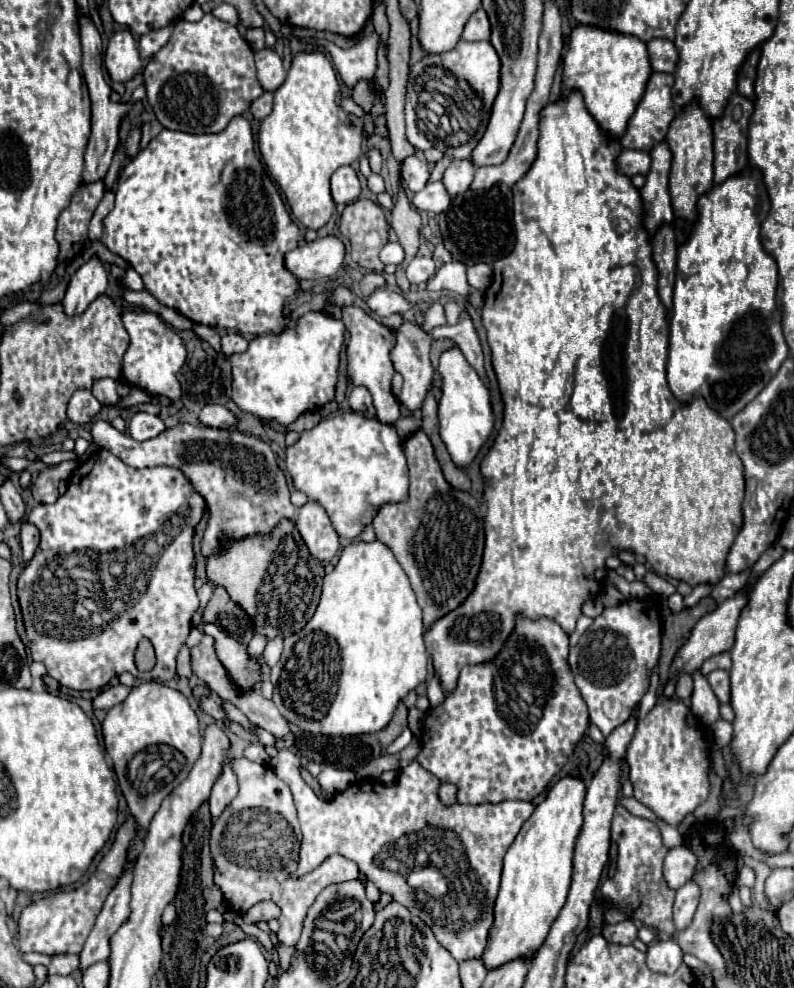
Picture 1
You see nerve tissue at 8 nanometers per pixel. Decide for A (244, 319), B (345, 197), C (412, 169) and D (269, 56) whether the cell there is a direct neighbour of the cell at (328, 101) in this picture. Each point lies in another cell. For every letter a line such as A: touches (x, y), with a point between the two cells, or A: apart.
A: touches (278, 188)
B: touches (329, 184)
C: apart
D: touches (283, 81)

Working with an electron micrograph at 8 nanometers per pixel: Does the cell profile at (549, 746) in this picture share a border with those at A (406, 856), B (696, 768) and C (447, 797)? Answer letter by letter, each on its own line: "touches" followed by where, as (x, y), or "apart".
A: touches (493, 802)
B: apart
C: touches (452, 785)

